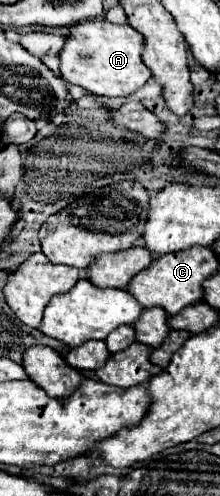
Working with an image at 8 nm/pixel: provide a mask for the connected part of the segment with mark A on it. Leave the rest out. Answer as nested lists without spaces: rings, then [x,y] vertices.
[[[85,20],[71,28],[61,50],[61,76],[91,94],[105,98],[125,98],[151,78],[151,70],[143,64],[141,52],[145,38],[129,28],[129,24],[111,24],[107,20]]]

